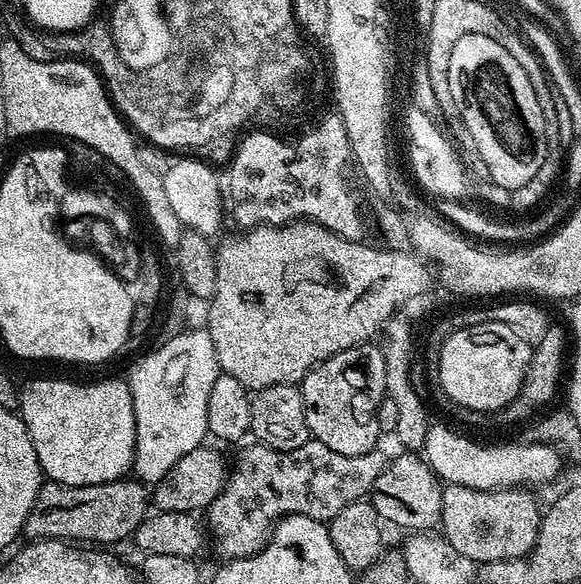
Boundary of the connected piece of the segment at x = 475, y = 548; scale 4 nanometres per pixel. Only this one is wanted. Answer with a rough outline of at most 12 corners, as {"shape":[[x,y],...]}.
{"shape":[[443,486],[444,540],[473,563],[523,557],[541,510],[524,487]]}

